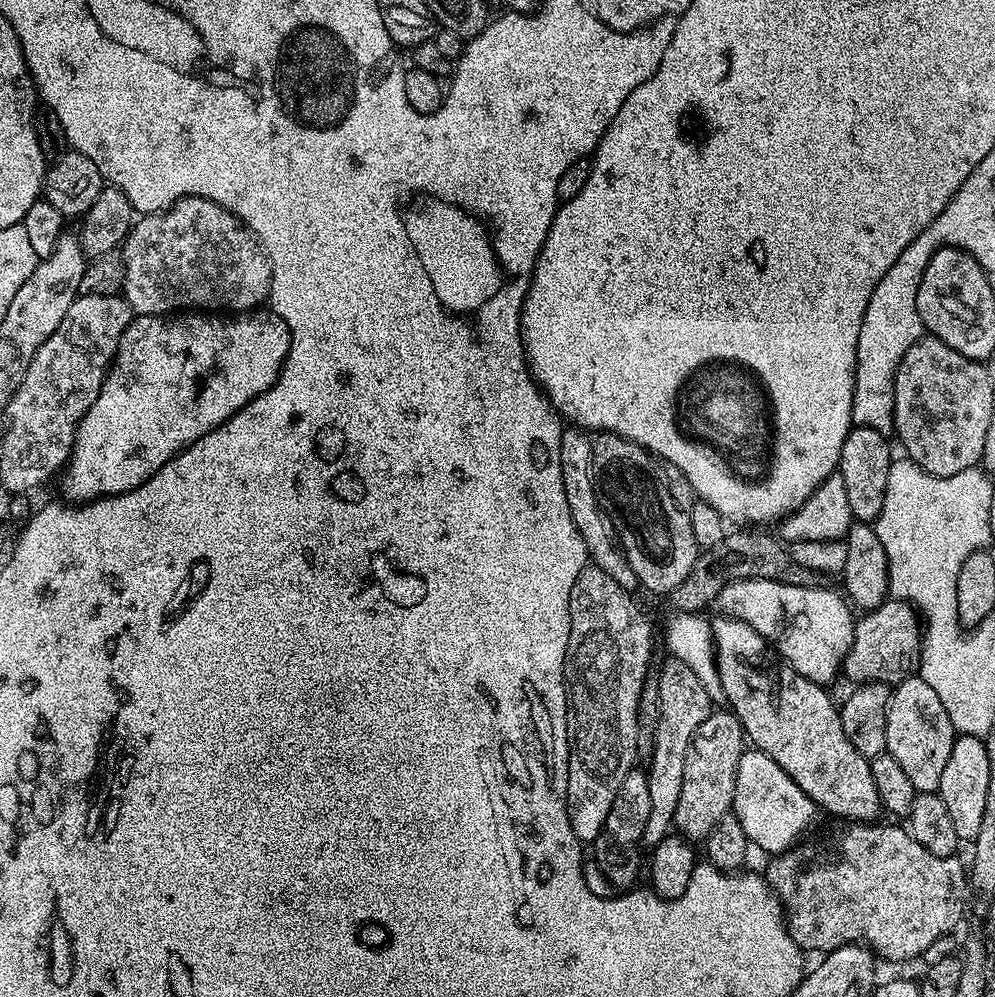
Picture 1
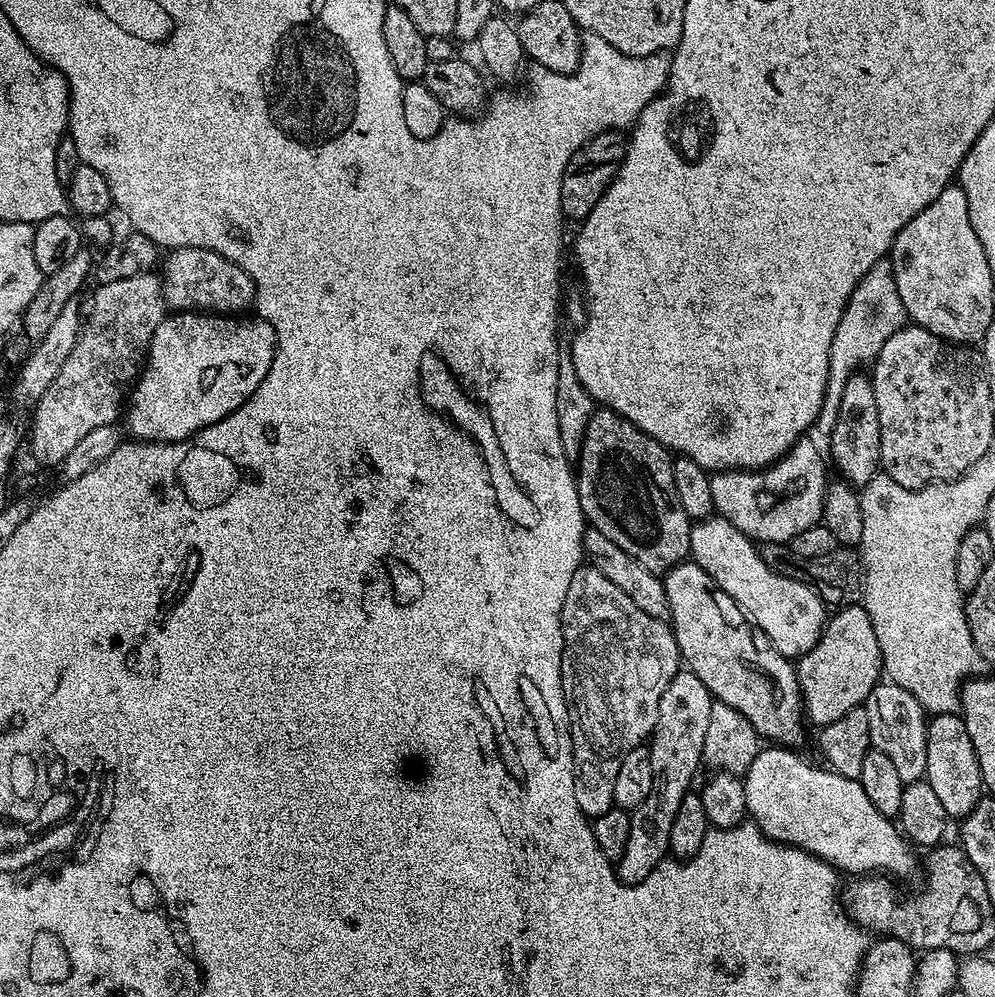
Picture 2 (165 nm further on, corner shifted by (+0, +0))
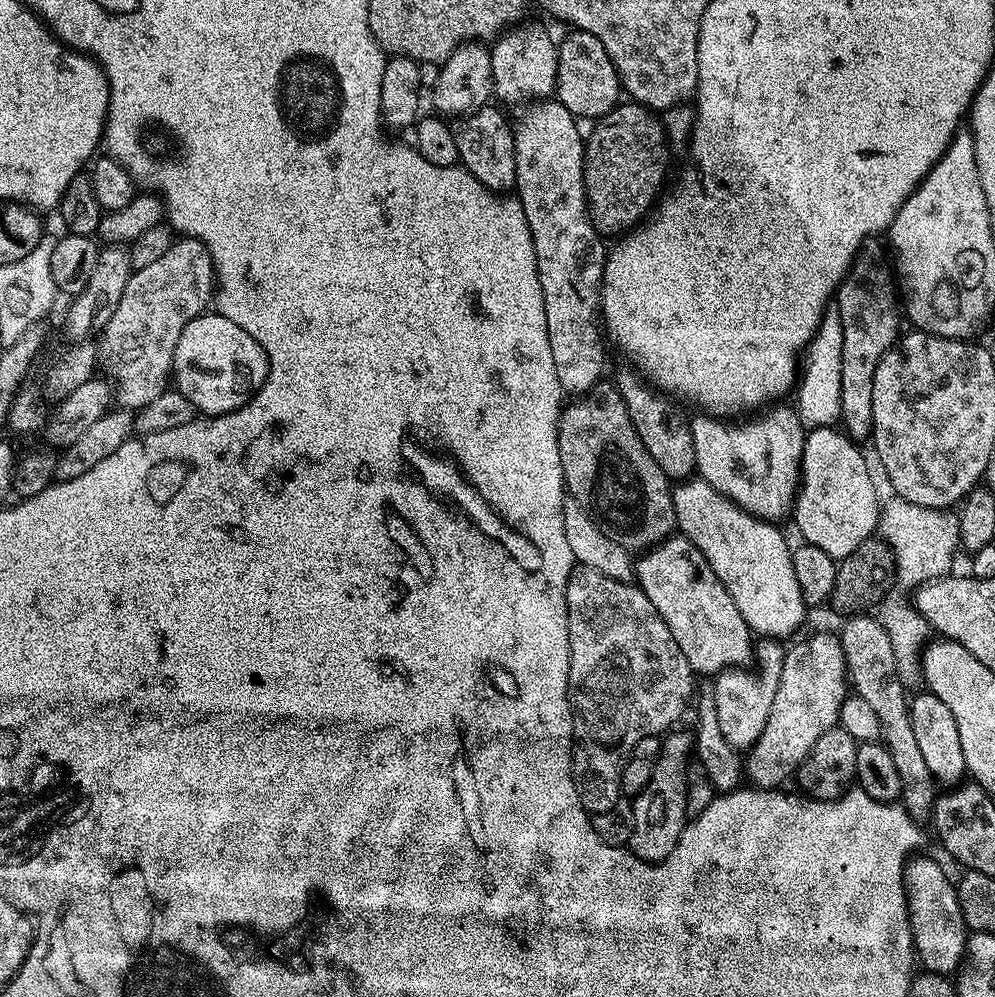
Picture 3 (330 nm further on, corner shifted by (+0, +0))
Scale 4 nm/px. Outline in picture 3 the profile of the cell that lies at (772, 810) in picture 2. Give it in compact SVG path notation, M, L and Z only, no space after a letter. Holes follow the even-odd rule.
M916 854L904 865L904 889L908 892L908 917L912 923L912 941L916 947L916 955L921 965L929 972L940 976L951 977L955 968L964 963L964 953L968 951L970 929L964 921L962 906L959 904L959 894L954 880L944 873L944 868L936 860L928 856Z

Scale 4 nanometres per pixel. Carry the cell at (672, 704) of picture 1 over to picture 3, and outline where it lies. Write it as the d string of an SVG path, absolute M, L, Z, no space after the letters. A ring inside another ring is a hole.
M672 730L660 741L660 752L656 755L656 764L650 774L650 782L631 801L630 823L632 839L630 850L643 860L665 860L674 850L674 846L684 833L684 825L689 819L686 810L686 778L690 757L694 752L694 740L691 735Z

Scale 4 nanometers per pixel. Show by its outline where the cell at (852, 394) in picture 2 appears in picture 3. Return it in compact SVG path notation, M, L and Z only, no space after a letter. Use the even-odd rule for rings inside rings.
M868 242L861 247L857 257L852 261L849 269L844 274L844 279L840 281L840 287L838 289L838 300L840 296L840 304L838 304L838 311L841 318L842 326L842 356L841 356L841 394L840 394L840 415L839 423L842 425L843 431L847 433L853 441L861 442L860 440L867 441L872 435L872 402L874 396L874 370L878 366L878 362L883 358L884 353L896 343L898 339L898 331L896 332L896 292L898 296L898 288L892 285L892 276L894 280L894 272L890 267L888 269L888 264L884 261L884 252L879 248L878 245L872 244L873 242Z

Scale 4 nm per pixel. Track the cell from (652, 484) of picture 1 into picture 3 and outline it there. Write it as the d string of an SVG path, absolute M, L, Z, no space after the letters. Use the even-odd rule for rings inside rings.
M601 382L592 387L583 397L584 404L572 404L558 416L556 435L558 436L558 454L562 458L562 474L567 495L583 506L588 515L599 524L602 531L614 542L629 550L647 550L667 540L676 528L676 515L672 501L673 485L667 474L650 458L650 450L642 446L634 422L621 402L620 393L611 383Z

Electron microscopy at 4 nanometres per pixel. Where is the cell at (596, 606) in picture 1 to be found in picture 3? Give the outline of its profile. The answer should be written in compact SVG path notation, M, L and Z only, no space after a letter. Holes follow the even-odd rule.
M583 566L573 567L566 586L568 607L568 700L572 703L572 777L589 814L611 812L621 803L620 779L626 759L626 746L640 741L642 736L664 734L684 712L693 699L694 673L686 662L670 626L662 622L658 610L635 583L615 580Z

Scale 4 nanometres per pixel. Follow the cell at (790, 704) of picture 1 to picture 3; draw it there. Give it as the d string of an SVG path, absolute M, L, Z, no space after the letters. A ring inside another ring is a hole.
M673 534L667 540L647 549L634 564L634 580L646 598L658 610L662 622L670 626L678 650L686 658L693 673L715 674L723 668L748 666L754 660L754 633L742 618L734 598L710 570L710 562L683 534Z

